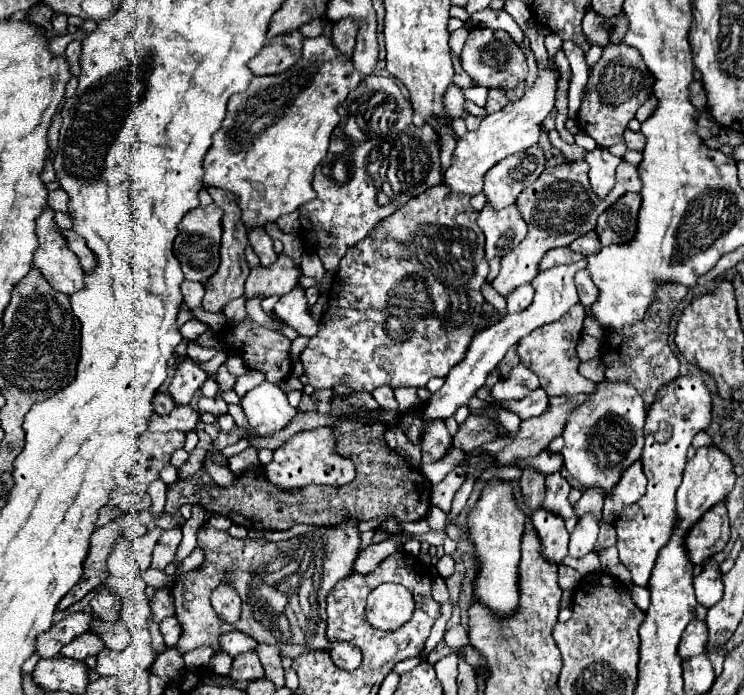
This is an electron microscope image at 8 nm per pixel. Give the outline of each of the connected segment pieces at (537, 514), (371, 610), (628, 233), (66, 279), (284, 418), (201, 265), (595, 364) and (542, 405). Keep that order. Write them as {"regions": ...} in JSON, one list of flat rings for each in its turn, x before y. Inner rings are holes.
{"regions":[[[539,508,531,514,531,520,543,544,543,556,553,564,559,564,567,556,567,544,569,544,569,532,565,528,563,518,557,512]],[[381,584,367,598,367,620,379,630,401,628,413,614,415,600,401,584]],[[625,194,611,208,599,216,599,226,595,228,601,246,627,244,633,240,637,230,637,212,641,206,639,194]],[[45,208,37,218,37,238,39,248,35,250,33,266,43,272,45,280,49,280,57,292,67,296,79,292,83,288,85,272,77,256,67,248,65,238,59,234,51,208]],[[263,382,261,386,247,392,241,400,241,406,247,414,249,424,261,436,279,432,297,414,297,410,287,402,285,392,271,382]],[[215,204,197,206,195,210,187,212,187,216,179,222,179,234,173,244,173,252,181,262,185,280,205,282,211,278,219,268,219,246,221,246,221,208]],[[599,358,581,362,581,364,579,364,579,372,581,372,585,378,589,378,591,382,601,382,601,380,605,380,605,376,603,376,605,366,603,366,603,362,601,362]],[[537,388,525,400,503,402,503,408,509,410,509,412,519,414,519,418,531,418,531,416,539,416,541,412,545,412,547,402,549,402,549,396,545,396,545,392,541,388]]]}

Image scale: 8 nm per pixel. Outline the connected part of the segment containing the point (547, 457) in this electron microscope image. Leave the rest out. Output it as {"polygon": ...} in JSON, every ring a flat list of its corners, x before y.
{"polygon":[[543,450,543,452,537,454,535,458,521,460,519,466,521,466,521,468,525,468,525,466,533,466,533,468,537,468,539,472,543,472,543,474,547,476,547,474,551,474,553,470,561,470,563,460,561,460,561,454,557,454,557,452,549,452,549,450]]}

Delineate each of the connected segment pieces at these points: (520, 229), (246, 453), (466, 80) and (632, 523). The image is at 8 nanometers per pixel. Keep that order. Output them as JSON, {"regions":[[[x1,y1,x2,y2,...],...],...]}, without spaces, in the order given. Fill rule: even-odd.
{"regions":[[[489,204,479,212,479,228,485,234,485,258,503,258,527,236,527,224,515,204,495,210]],[[245,448,243,452,239,452,239,454,231,456,231,458,227,458,227,462,229,462,231,472,241,474,241,472,245,472,247,468,259,464,259,460,257,460,257,448]],[[455,60,455,78,453,78,453,84,457,84,459,88,473,88,473,80,465,74,465,70,461,68,461,62]],[[679,374,675,380,669,384,661,386,657,390,655,402,647,408,647,418,645,418,645,446,641,452,639,462,643,464,643,472,647,476,647,492,631,504,629,508,621,510,621,516,613,522,615,532,617,532,617,550,619,550,619,560,621,564,631,572,631,580,637,586,647,586,651,570,655,566,655,560,659,556,659,550,669,542,673,528,677,526,677,508,675,508,675,492,681,484,681,474,687,462,687,450,691,446,691,440,697,432,707,430,711,424,711,394,705,386,705,380,699,374]]]}

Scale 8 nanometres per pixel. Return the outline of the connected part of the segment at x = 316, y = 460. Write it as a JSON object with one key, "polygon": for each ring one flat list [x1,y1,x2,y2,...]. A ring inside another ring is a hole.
{"polygon":[[321,426,315,430,299,432,291,436,283,446,279,446,273,454,273,462,265,466,265,476,281,488,303,488,307,484,323,484,323,486,343,486,349,484,355,476,355,466,349,458,337,454,333,428]]}

